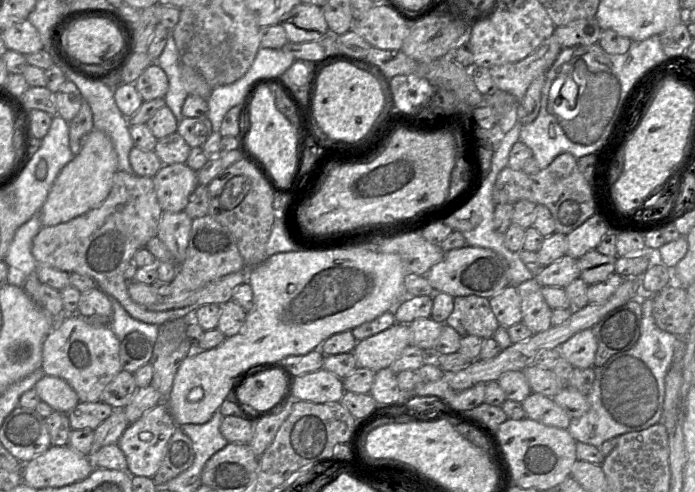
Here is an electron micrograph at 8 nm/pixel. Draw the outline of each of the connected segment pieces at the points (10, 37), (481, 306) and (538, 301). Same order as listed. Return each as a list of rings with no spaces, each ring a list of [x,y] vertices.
[[[26,19],[1,31],[7,50],[29,55],[42,50],[42,42],[36,28]]]
[[[475,295],[454,297],[453,311],[445,323],[461,337],[478,336],[483,339],[493,337],[500,326],[489,299]]]
[[[535,278],[517,286],[521,300],[522,322],[533,334],[546,331],[552,327],[552,309],[545,301],[542,287]]]

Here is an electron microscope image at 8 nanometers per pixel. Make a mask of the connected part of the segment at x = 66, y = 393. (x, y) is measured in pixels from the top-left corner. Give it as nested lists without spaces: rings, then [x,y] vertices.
[[[44,375],[34,389],[40,400],[56,412],[68,413],[80,402],[75,390],[59,377]]]

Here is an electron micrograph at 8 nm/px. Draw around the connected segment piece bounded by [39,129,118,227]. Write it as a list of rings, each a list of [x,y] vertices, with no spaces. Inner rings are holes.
[[[93,129],[79,153],[55,178],[39,211],[41,225],[49,227],[65,223],[100,206],[112,188],[112,179],[117,170],[117,158],[111,140],[103,132]]]

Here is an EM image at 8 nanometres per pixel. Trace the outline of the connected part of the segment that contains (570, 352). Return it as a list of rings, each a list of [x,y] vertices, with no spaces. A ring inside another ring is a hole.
[[[592,329],[582,330],[559,347],[559,353],[574,368],[594,367],[597,340]]]

